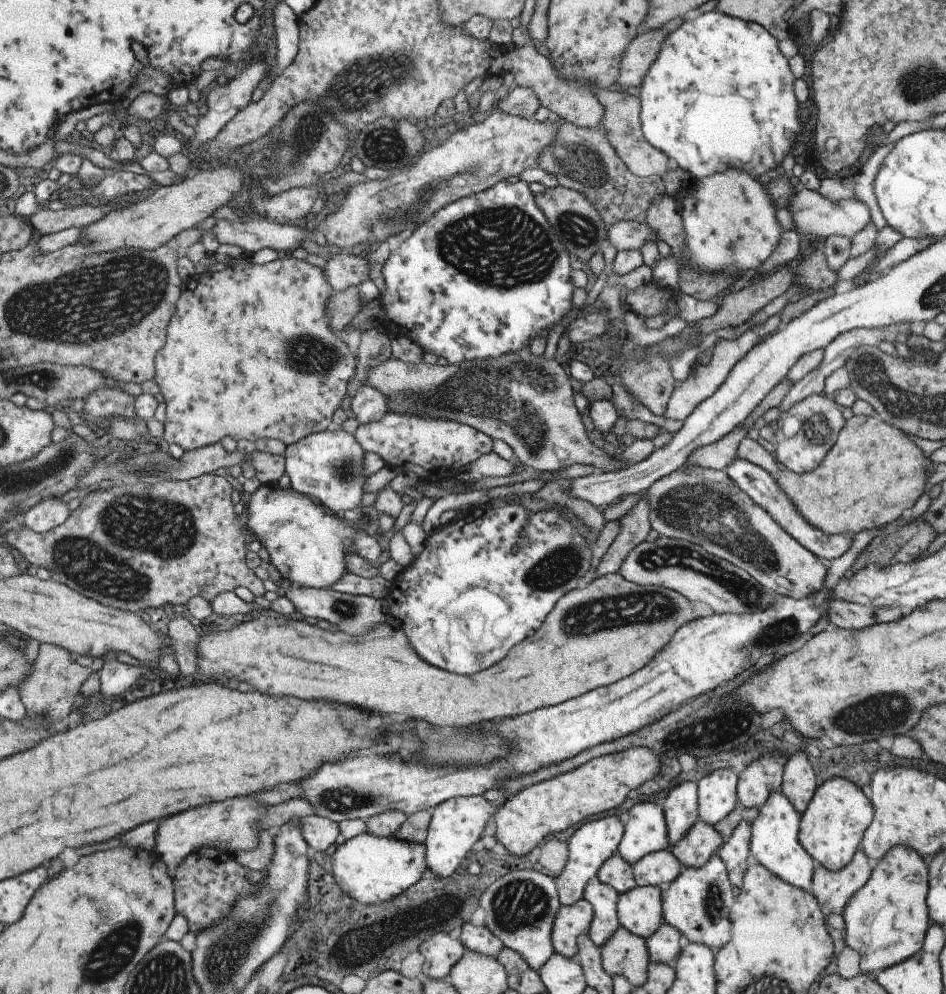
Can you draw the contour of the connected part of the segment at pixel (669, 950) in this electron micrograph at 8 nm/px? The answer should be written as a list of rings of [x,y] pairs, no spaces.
[[[661,921],[644,939],[649,961],[672,964],[679,954],[683,940],[682,934],[673,925]]]

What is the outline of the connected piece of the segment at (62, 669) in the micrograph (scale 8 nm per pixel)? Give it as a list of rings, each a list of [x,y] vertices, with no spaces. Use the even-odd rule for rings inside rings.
[[[42,643],[34,662],[32,675],[17,686],[19,700],[26,710],[26,715],[30,718],[43,715],[48,720],[53,720],[55,724],[59,720],[59,730],[63,730],[71,720],[69,714],[75,706],[81,686],[85,684],[87,678],[91,677],[91,672],[99,672],[103,663],[102,657],[94,656],[90,666],[81,666],[79,662],[71,660],[71,651],[67,648],[53,643]]]

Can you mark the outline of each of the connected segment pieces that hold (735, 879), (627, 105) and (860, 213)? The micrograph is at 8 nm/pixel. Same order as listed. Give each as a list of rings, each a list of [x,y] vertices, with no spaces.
[[[741,819],[716,850],[718,857],[724,862],[729,882],[738,889],[741,886],[742,874],[748,867],[749,839],[750,826],[745,819]]]
[[[603,90],[596,94],[596,99],[604,108],[600,128],[603,136],[608,140],[614,153],[628,168],[630,173],[638,177],[649,175],[662,175],[670,166],[670,160],[664,152],[651,146],[642,135],[640,126],[640,100],[621,92]]]
[[[800,188],[790,196],[786,209],[791,214],[794,231],[798,235],[814,235],[827,237],[830,234],[852,237],[857,231],[864,229],[869,219],[866,205],[857,200],[842,200],[832,203],[824,199],[817,191]]]

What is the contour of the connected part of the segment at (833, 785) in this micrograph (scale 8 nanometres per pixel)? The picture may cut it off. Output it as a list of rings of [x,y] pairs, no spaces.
[[[842,776],[825,779],[816,785],[815,792],[799,817],[797,838],[815,864],[838,871],[859,849],[865,828],[873,816],[872,804],[853,782]]]

